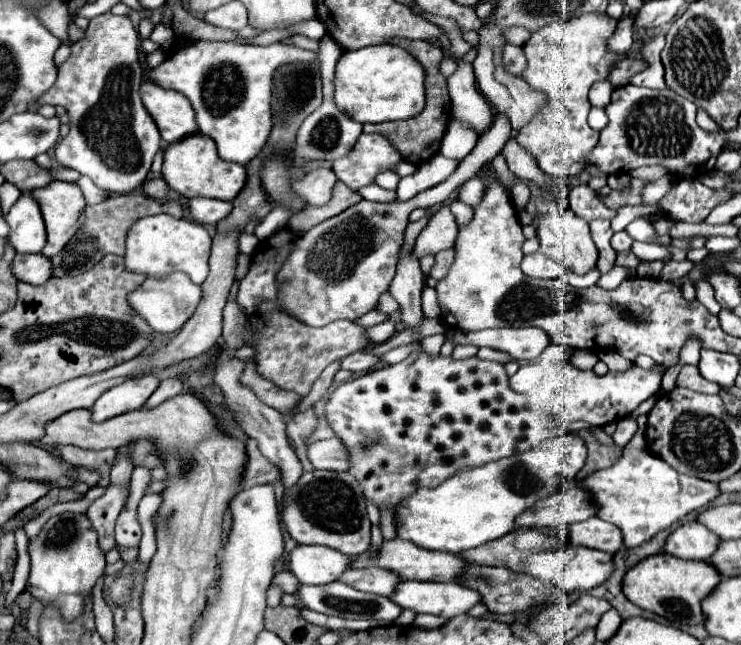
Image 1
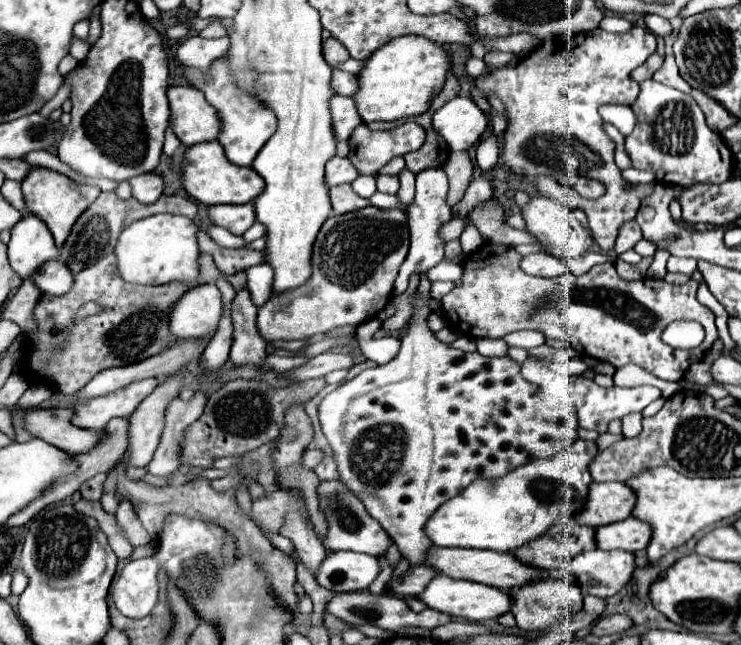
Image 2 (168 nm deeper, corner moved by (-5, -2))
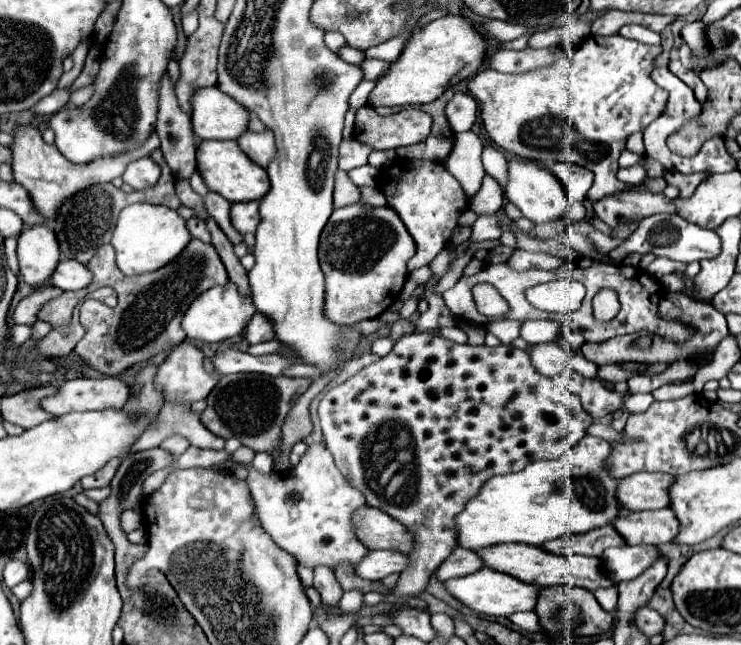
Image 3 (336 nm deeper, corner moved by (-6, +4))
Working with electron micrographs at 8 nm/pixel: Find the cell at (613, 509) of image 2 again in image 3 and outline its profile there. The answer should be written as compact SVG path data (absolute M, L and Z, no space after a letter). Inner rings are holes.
M635 473L617 483L617 501L625 511L667 507L667 489L673 477L667 473Z

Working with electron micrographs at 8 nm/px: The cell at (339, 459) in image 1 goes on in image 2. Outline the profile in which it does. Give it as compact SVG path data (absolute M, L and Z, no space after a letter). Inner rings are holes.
M306 449L304 455L302 455L302 467L306 469L314 469L322 459L322 453L316 451L316 449Z

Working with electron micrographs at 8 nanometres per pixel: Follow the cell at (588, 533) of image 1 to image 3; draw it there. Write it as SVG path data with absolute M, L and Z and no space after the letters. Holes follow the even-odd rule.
M671 509L619 515L615 517L615 521L611 521L611 525L629 545L639 545L639 543L663 545L673 541L679 529L679 521Z

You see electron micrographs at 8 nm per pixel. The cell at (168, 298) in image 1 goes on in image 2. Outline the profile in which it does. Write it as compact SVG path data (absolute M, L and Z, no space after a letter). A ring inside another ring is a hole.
M216 285L190 289L170 313L170 331L178 339L212 339L224 311L222 295Z

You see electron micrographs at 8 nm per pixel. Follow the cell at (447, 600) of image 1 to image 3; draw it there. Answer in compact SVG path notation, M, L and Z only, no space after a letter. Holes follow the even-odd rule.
M487 567L471 573L471 575L463 575L463 577L445 581L445 589L451 597L461 601L469 609L473 609L481 615L489 615L489 617L501 617L501 615L507 617L515 611L533 611L535 599L537 599L537 587L535 585L521 583L519 579L515 579L511 575L499 573L499 571L493 571Z

